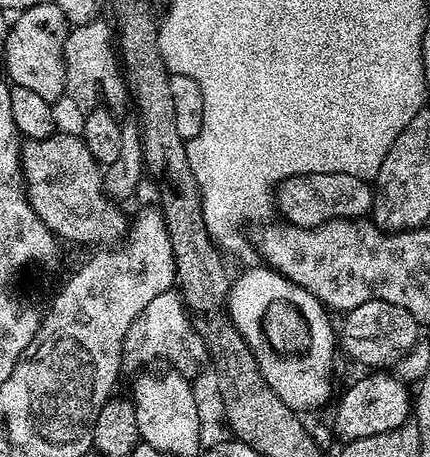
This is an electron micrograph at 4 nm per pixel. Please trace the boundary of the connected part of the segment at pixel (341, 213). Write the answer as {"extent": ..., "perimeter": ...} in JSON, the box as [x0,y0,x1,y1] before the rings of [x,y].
{"extent":[275,173,373,227],"perimeter":[[[307,173],[292,175],[275,188],[275,207],[280,218],[291,225],[318,227],[336,219],[359,219],[373,209],[373,188],[351,173]]]}

